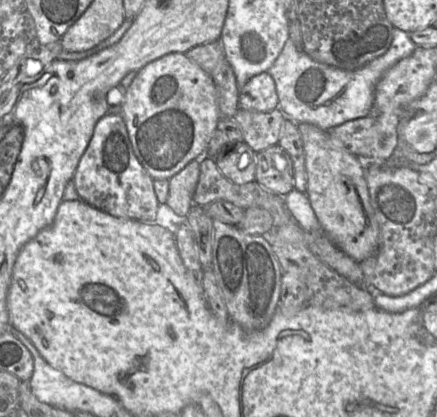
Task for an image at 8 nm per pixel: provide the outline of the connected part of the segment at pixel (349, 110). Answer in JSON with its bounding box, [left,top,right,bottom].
[268,27,416,130]

